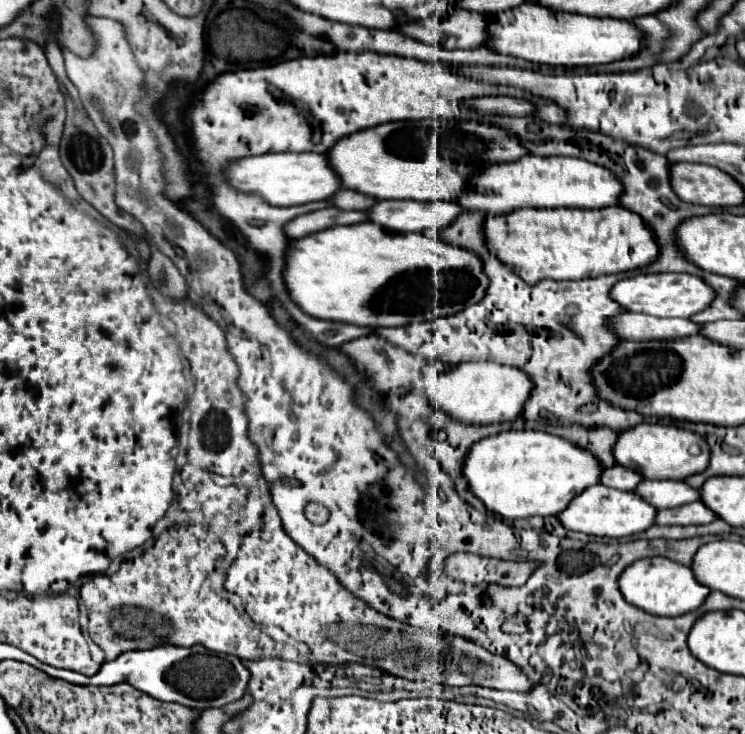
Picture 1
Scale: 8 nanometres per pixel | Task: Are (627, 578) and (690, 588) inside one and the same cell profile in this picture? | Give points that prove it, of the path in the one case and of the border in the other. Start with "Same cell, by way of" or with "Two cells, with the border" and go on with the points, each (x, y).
Same cell, by way of (653, 575), (690, 586)

